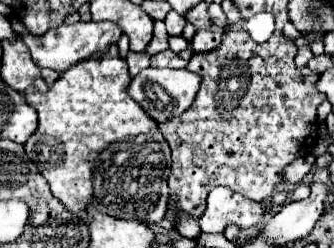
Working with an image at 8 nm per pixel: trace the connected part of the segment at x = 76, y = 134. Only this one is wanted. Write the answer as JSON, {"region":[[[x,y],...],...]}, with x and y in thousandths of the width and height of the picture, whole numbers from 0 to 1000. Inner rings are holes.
{"region":[[[332,190],[320,222],[290,238],[272,230],[189,286],[141,375],[81,359],[69,383],[75,407],[111,448],[117,512],[75,577],[75,617],[141,722],[153,778],[207,851],[237,859],[249,835],[272,827],[290,851],[350,883],[476,899],[494,875],[506,802],[500,714],[512,681],[512,609],[464,488],[452,488],[452,472],[440,472],[440,456],[428,456],[380,383],[386,327],[392,310],[380,294],[380,254],[350,222],[350,190]]]}

